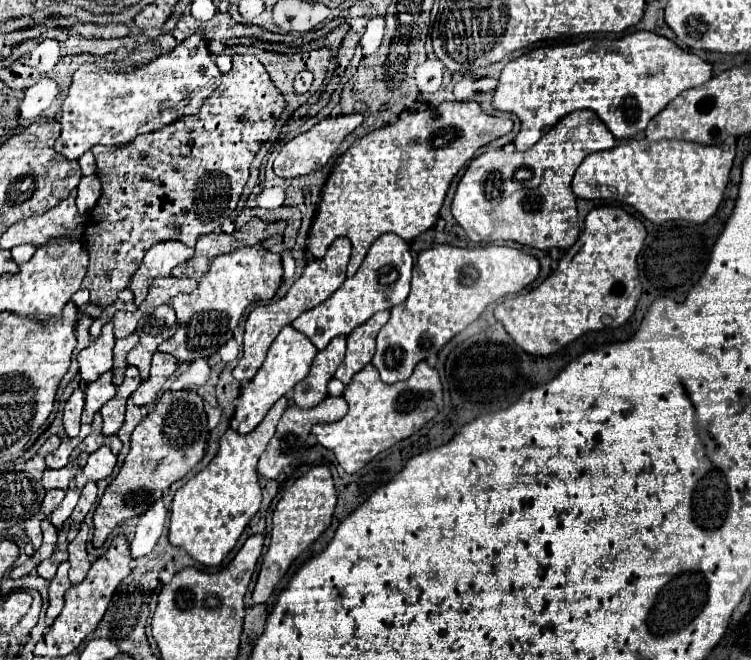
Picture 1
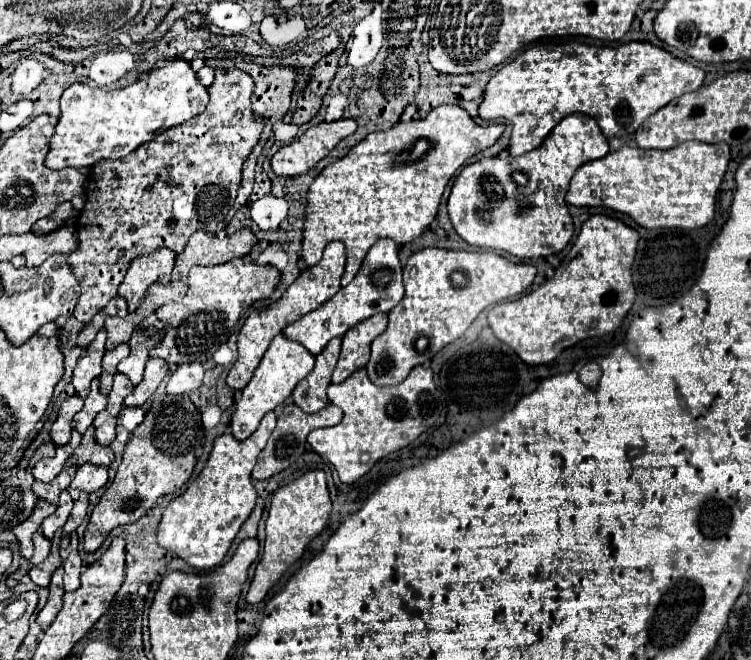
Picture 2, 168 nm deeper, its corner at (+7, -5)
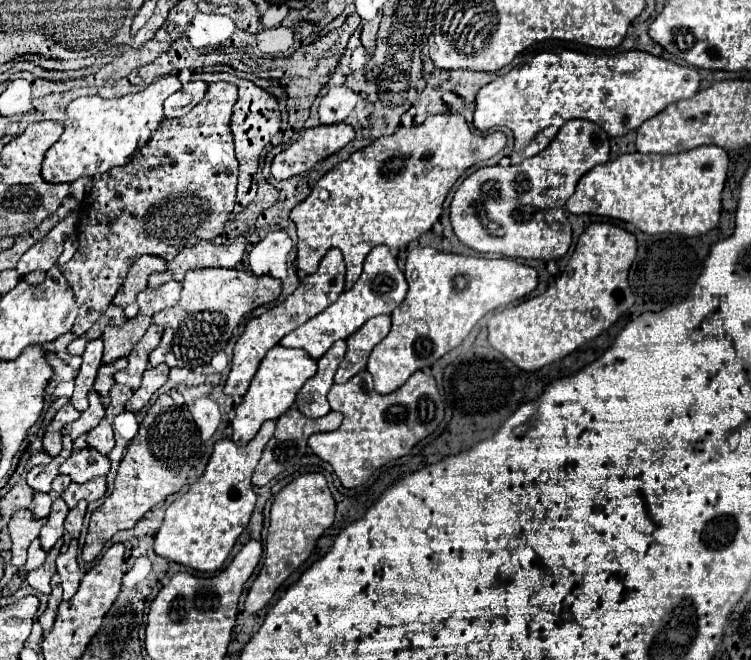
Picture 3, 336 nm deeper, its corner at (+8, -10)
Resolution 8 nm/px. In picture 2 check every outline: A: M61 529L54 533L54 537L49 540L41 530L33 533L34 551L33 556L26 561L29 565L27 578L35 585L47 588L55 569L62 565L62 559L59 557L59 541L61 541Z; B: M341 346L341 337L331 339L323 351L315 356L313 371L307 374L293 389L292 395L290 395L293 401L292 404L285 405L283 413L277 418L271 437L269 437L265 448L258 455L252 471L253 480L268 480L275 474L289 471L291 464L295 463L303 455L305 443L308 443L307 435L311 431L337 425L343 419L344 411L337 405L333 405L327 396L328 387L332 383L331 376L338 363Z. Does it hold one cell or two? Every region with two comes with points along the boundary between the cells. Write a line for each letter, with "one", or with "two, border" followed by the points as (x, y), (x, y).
A: two, border (50, 540), (49, 551), (46, 557), (37, 564), (29, 566)
B: two, border (330, 402), (321, 410), (310, 413), (304, 412), (296, 404), (292, 404)

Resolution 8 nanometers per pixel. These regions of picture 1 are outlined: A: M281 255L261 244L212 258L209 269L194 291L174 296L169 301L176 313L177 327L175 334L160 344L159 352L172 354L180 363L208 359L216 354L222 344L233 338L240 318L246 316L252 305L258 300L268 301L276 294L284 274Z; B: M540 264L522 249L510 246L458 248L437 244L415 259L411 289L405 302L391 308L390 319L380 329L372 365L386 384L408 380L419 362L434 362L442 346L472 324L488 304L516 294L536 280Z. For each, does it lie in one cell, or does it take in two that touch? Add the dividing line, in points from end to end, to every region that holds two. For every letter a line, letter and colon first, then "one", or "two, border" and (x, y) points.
A: one
B: one

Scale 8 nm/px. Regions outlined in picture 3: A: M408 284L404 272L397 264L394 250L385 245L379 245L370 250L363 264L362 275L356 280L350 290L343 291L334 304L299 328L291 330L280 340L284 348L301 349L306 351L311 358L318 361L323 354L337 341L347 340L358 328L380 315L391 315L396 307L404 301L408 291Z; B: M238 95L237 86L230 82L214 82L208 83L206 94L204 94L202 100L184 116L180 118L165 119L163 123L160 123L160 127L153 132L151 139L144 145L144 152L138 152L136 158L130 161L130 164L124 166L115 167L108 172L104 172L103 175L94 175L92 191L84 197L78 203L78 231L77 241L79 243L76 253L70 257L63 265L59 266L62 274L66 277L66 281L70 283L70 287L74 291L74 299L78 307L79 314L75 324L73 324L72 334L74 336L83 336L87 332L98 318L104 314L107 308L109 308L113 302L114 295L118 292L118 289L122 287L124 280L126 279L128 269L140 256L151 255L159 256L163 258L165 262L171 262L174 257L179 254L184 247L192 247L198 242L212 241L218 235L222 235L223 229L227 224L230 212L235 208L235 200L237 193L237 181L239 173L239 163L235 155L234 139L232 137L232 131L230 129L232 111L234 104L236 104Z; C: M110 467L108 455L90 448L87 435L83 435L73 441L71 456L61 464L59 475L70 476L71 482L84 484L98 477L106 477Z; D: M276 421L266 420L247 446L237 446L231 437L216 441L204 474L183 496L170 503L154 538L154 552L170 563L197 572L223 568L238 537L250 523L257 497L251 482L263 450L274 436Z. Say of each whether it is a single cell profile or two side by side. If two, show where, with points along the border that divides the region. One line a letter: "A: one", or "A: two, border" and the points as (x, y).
A: one
B: one
C: one
D: one

